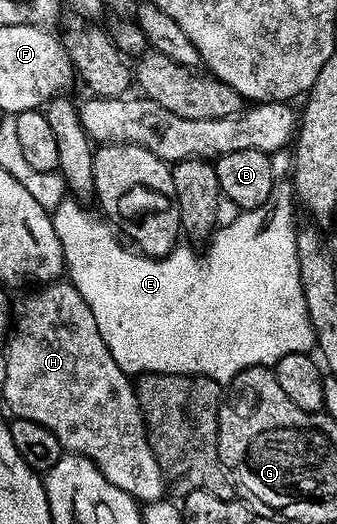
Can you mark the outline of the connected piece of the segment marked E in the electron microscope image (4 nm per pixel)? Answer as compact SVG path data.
M66 196L61 204L51 211L55 232L59 236L59 244L63 244L68 281L72 282L73 287L79 292L79 296L83 296L83 300L87 300L87 308L91 308L91 316L95 316L95 324L99 324L99 336L103 336L103 344L107 344L115 364L119 364L119 368L124 374L130 376L142 374L208 374L221 380L232 380L236 374L252 366L273 368L276 367L278 360L283 356L309 354L314 349L313 325L307 316L307 304L303 300L303 288L299 280L299 260L295 248L297 232L294 223L284 222L283 219L277 218L280 216L281 210L273 205L272 201L264 202L259 208L238 213L236 215L238 218L231 219L226 226L224 223L208 239L207 245L209 247L206 248L205 254L197 255L191 247L178 244L171 253L162 258L147 258L144 254L134 252L132 249L129 249L130 251L124 250L113 239L114 231L96 213L94 213L95 215L85 214L84 208L81 207L84 205L79 204L78 199L72 196Z

